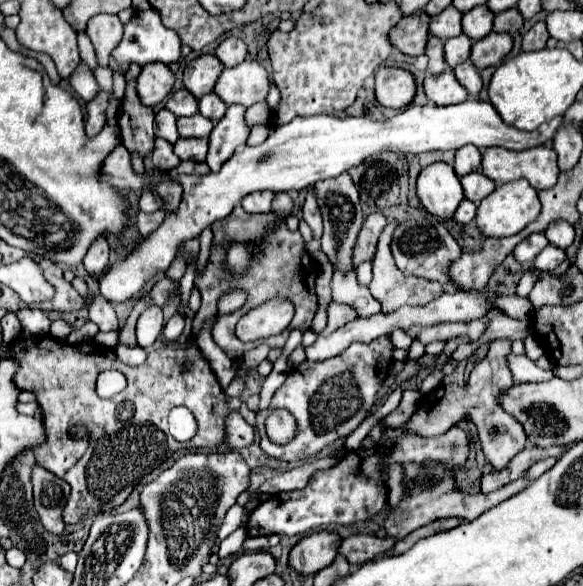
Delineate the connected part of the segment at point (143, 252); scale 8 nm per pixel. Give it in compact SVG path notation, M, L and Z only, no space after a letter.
M465 100L453 106L407 106L403 112L395 114L389 120L371 120L363 116L337 118L323 114L295 118L289 124L273 128L263 144L237 150L217 174L211 172L207 176L175 176L173 180L179 180L179 184L183 184L183 200L177 212L167 216L165 222L147 240L143 240L133 254L113 264L111 270L105 272L99 282L101 294L109 302L129 300L147 284L147 280L157 270L165 272L171 266L181 242L199 236L201 230L211 226L215 220L227 218L233 206L239 204L243 196L255 190L301 190L313 186L319 180L339 176L341 172L347 172L363 164L367 158L383 152L407 156L431 150L457 150L465 144L473 144L477 148L503 146L507 150L527 150L533 146L549 144L561 120L563 118L545 122L535 132L519 132L499 120L493 104L481 100Z

